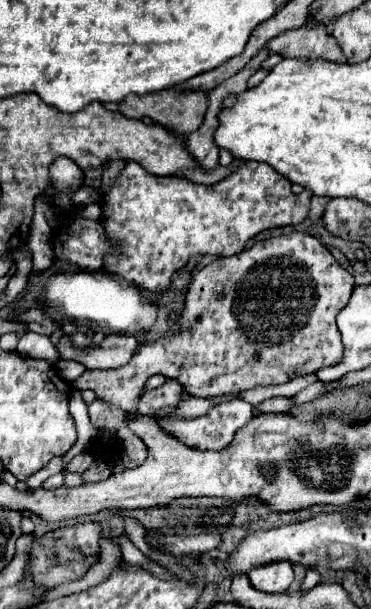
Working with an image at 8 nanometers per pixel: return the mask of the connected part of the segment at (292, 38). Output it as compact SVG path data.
M322 22L282 32L280 36L268 42L268 50L284 58L302 56L302 58L326 58L340 64L346 62L346 56L342 54L340 46L328 34Z

